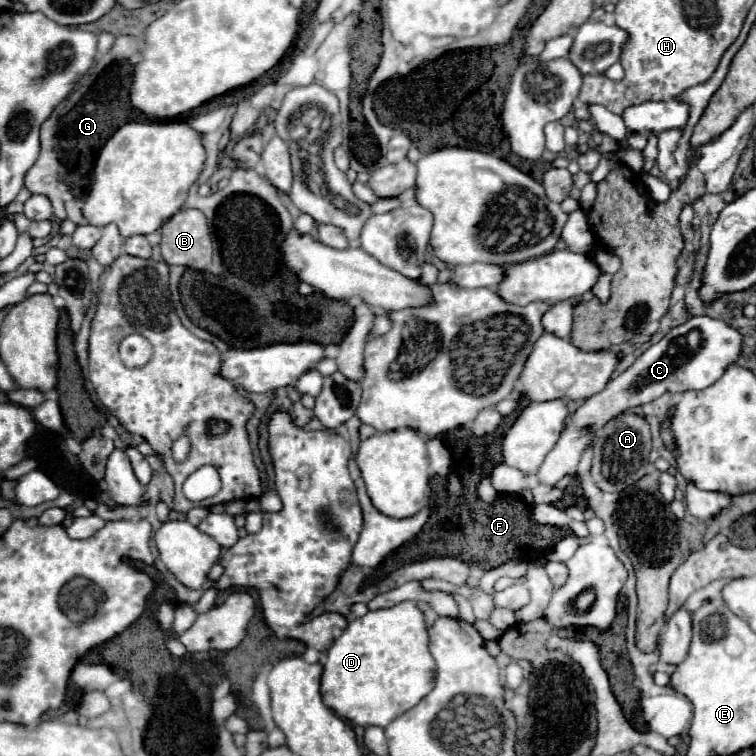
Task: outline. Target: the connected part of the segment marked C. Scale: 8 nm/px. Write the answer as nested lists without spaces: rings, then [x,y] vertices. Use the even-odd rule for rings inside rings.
[[[706,314],[692,316],[684,324],[672,328],[660,342],[652,344],[644,354],[640,354],[636,358],[636,362],[626,372],[622,372],[618,378],[610,380],[602,392],[598,392],[596,396],[590,396],[576,412],[572,412],[558,444],[550,452],[550,456],[554,458],[552,462],[556,462],[556,466],[550,466],[552,472],[542,472],[542,466],[540,466],[540,470],[536,474],[538,482],[540,484],[556,484],[564,474],[568,474],[568,472],[574,474],[578,460],[580,460],[580,450],[584,450],[590,444],[590,438],[594,434],[598,434],[600,428],[610,418],[622,414],[626,408],[652,402],[654,398],[662,396],[664,392],[704,390],[704,388],[712,386],[716,380],[720,380],[720,376],[726,372],[726,368],[730,368],[740,358],[742,346],[744,346],[744,336],[740,334],[740,330],[732,328],[730,324],[726,324],[722,320],[710,318]],[[692,330],[698,330],[700,342],[696,346],[686,346],[680,352],[678,338],[690,334]]]

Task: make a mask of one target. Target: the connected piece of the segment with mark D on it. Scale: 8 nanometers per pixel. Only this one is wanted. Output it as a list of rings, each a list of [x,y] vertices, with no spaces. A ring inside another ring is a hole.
[[[414,600],[400,602],[392,608],[382,608],[352,620],[340,638],[332,642],[326,654],[322,672],[322,700],[340,718],[360,726],[386,726],[396,716],[416,706],[432,688],[436,680],[436,662],[428,652],[428,628],[422,610]]]

